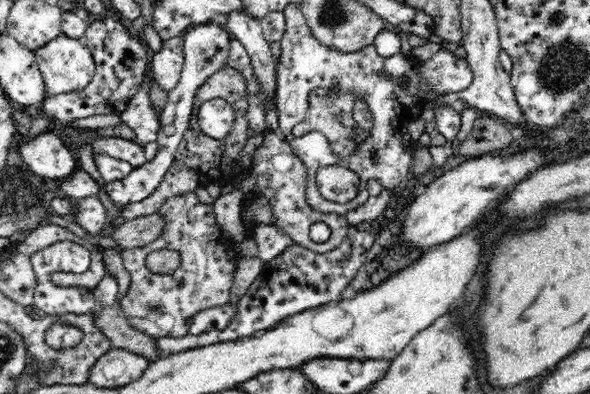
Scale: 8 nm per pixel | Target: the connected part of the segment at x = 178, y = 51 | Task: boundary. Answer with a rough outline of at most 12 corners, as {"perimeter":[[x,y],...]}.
{"perimeter":[[183,34],[163,41],[148,70],[156,86],[171,91],[184,66]]}

